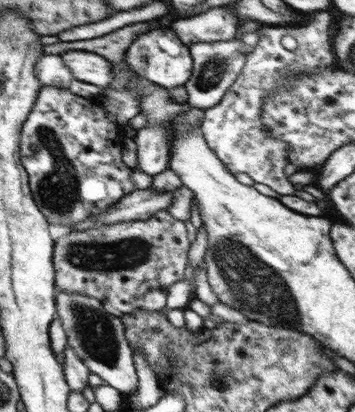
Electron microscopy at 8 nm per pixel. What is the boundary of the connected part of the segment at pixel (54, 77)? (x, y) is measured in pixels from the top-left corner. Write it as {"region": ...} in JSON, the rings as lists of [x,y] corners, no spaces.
{"region":[[[44,54],[39,57],[35,63],[35,74],[42,86],[66,89],[74,81],[72,72],[58,54]]]}

